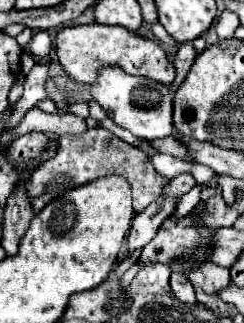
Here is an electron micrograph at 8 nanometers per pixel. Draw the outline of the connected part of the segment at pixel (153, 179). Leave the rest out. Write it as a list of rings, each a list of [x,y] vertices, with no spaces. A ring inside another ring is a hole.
[[[87,130],[83,136],[59,136],[59,150],[57,156],[41,164],[27,182],[27,196],[31,200],[31,206],[35,212],[43,210],[55,196],[63,194],[65,190],[71,190],[75,186],[81,186],[83,182],[91,182],[95,178],[101,178],[105,174],[119,174],[127,178],[133,186],[133,206],[135,212],[141,212],[149,206],[151,200],[159,198],[161,188],[169,182],[167,178],[159,176],[151,164],[151,158],[111,134],[109,130]]]

